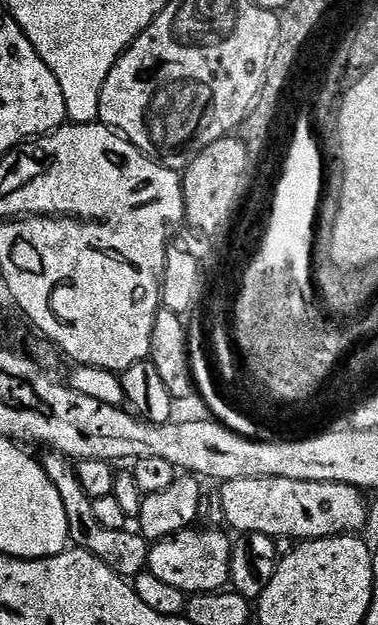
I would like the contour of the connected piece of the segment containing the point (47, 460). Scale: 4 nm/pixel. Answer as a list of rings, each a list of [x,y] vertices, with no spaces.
[[[46,453],[41,456],[42,468],[48,473],[48,481],[56,485],[56,493],[60,493],[60,501],[64,501],[64,513],[68,513],[68,529],[70,530],[70,543],[75,548],[92,553],[108,569],[112,569],[123,579],[130,581],[134,576],[147,570],[150,561],[151,540],[145,539],[137,530],[127,529],[117,531],[116,529],[104,529],[100,521],[92,513],[92,499],[88,493],[84,493],[83,486],[78,480],[78,472],[75,464],[67,459],[65,455],[57,453]]]

